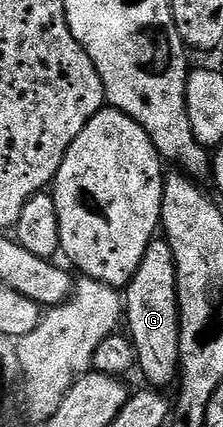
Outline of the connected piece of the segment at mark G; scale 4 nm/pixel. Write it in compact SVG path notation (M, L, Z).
M157 237L152 240L152 244L146 249L146 253L142 257L142 265L138 265L138 273L134 273L134 277L129 281L126 294L122 299L122 311L126 316L126 323L128 319L128 330L126 330L126 335L128 339L131 340L133 349L136 351L136 364L138 371L141 371L144 374L144 379L149 388L152 389L167 389L166 387L170 386L172 383L177 382L178 376L180 374L180 361L179 361L179 301L176 296L176 266L174 265L174 253L170 249L168 240L163 237Z

